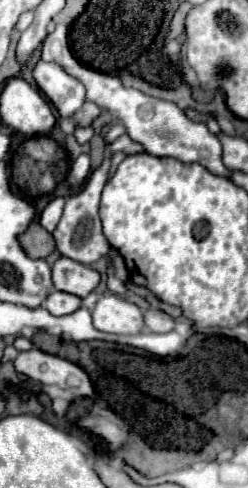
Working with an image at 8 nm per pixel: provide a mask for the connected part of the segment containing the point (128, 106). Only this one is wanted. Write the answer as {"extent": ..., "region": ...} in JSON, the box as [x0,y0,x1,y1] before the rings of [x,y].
{"extent":[41,25,231,177],"region":[[[57,25],[55,31],[47,35],[47,39],[43,43],[43,49],[41,49],[41,59],[57,63],[65,73],[79,79],[87,87],[87,101],[93,101],[101,109],[107,109],[115,119],[119,119],[119,123],[125,125],[127,135],[131,137],[131,141],[143,145],[145,153],[155,155],[155,157],[173,157],[173,159],[179,159],[183,163],[199,163],[207,171],[211,171],[213,175],[231,177],[231,171],[225,167],[223,157],[221,157],[223,145],[205,127],[205,123],[189,119],[185,115],[185,111],[179,105],[171,103],[171,101],[155,99],[155,97],[143,95],[137,89],[123,87],[119,77],[111,77],[111,75],[105,75],[105,73],[83,67],[73,57],[71,49],[67,45],[67,25]]]}

